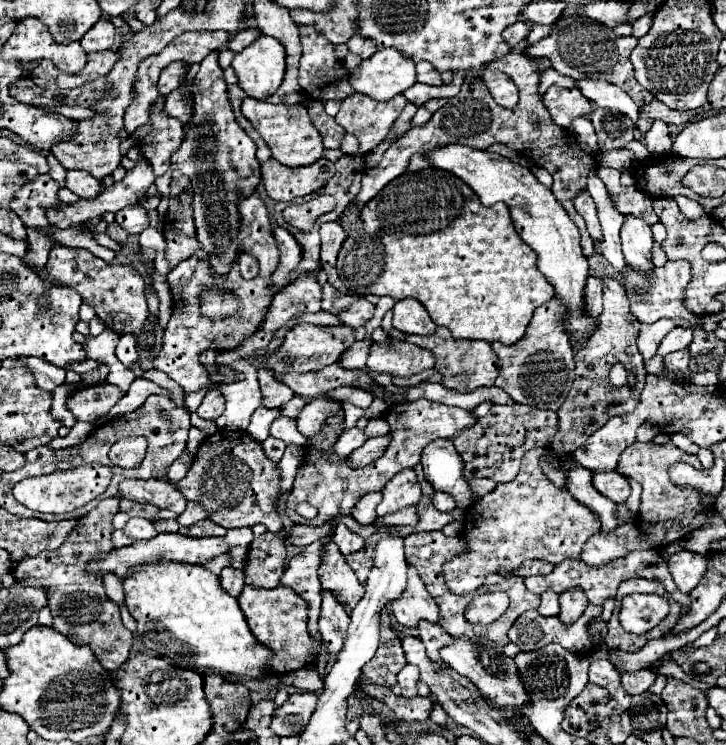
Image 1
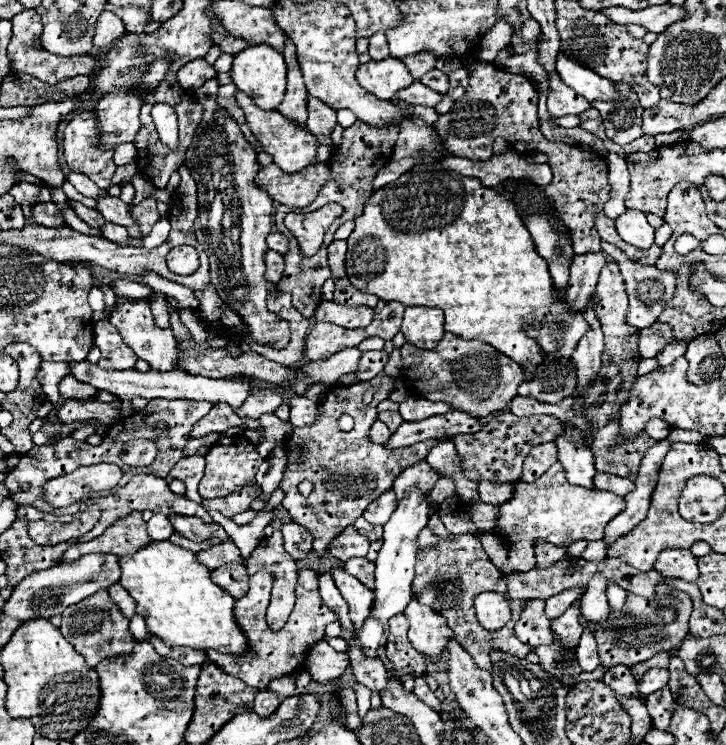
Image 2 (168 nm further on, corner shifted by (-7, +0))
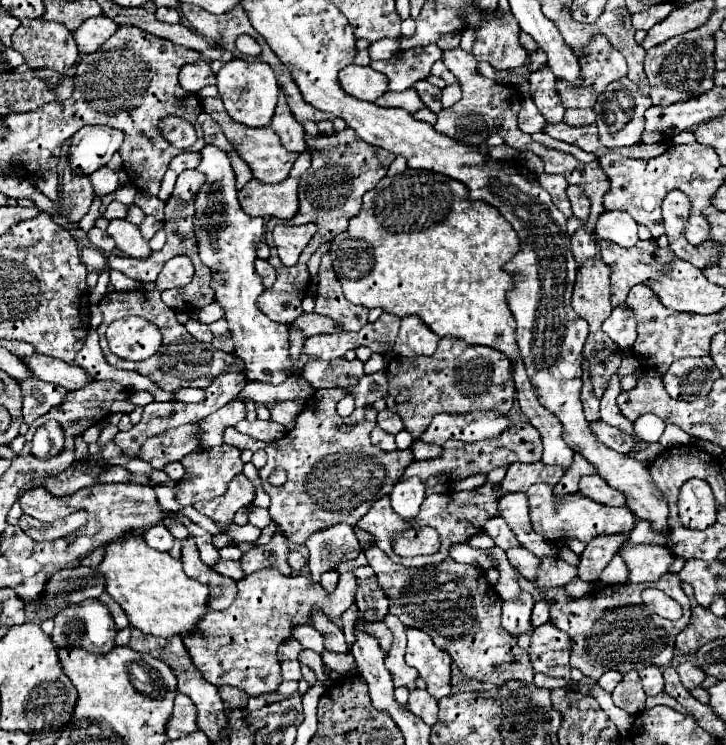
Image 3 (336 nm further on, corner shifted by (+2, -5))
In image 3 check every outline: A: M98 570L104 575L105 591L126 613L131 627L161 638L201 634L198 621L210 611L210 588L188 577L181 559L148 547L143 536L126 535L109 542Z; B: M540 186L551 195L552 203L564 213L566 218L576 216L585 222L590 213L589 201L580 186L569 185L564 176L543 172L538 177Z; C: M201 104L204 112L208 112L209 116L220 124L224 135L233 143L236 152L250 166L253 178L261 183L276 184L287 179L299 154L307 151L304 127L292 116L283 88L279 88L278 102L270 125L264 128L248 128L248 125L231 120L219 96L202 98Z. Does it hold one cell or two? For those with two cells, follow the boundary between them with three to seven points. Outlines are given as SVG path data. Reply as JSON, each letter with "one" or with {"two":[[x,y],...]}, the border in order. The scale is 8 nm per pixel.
{"A":"one","B":{"two":[[569,185],[565,193],[573,215]]},"C":{"two":[[269,125],[285,148],[299,153]]}}

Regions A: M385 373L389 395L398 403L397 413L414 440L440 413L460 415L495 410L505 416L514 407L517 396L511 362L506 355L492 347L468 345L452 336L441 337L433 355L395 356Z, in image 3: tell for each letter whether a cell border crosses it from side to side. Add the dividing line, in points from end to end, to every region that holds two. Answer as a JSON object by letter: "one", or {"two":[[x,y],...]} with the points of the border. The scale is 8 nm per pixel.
{"A":"one"}

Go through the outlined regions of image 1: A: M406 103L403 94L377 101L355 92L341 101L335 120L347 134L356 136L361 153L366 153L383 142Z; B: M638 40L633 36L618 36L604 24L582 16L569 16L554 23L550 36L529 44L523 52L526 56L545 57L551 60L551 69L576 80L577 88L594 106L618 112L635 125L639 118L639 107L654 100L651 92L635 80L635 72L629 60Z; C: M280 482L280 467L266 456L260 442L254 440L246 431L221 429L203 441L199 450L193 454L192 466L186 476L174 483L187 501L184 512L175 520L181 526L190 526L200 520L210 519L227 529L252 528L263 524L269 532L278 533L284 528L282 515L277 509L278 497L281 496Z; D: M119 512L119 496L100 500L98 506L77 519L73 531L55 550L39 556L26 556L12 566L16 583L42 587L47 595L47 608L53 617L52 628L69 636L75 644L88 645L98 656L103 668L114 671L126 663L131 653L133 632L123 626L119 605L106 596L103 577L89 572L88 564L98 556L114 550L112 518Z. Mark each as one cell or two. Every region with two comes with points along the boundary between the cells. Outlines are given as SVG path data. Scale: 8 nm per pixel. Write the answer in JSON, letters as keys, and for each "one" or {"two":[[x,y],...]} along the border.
{"A":"one","B":{"two":[[577,81],[584,78],[609,81],[617,85],[638,107]]},"C":{"two":[[187,501],[191,500],[199,503],[206,511],[207,518]]},"D":"one"}

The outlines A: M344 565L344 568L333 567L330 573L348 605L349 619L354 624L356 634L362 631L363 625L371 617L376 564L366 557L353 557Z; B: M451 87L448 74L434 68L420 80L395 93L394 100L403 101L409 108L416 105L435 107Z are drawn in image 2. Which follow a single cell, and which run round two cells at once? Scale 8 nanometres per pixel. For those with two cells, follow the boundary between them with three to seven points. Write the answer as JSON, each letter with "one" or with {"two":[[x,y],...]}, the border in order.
{"A":{"two":[[344,568],[346,572],[354,575],[370,589],[374,590]]},"B":{"two":[[419,80],[431,88],[442,95]]}}

